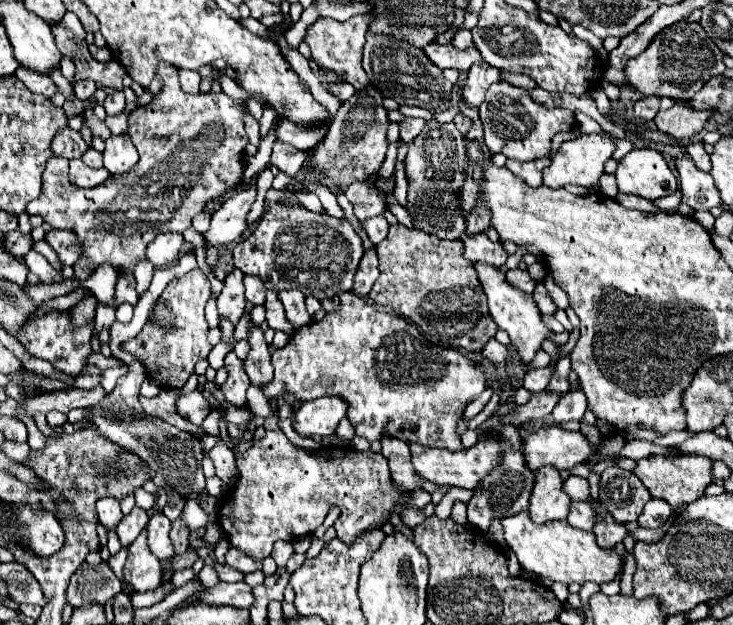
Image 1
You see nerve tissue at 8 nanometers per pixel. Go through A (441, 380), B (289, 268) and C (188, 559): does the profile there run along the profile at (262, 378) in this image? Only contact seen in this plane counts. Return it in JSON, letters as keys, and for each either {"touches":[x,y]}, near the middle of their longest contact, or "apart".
{"A":{"touches":[273,367]},"B":"apart","C":"apart"}

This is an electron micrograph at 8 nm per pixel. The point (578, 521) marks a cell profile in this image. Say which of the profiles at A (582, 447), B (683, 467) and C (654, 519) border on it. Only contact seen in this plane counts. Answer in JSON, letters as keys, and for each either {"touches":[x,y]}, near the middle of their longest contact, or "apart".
{"A":"apart","B":"apart","C":"apart"}

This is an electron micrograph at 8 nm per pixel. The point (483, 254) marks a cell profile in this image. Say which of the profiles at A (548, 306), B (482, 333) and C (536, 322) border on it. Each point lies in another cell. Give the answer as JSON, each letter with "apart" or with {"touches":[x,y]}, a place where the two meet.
{"A":"apart","B":{"touches":[462,252]},"C":{"touches":[486,263]}}

